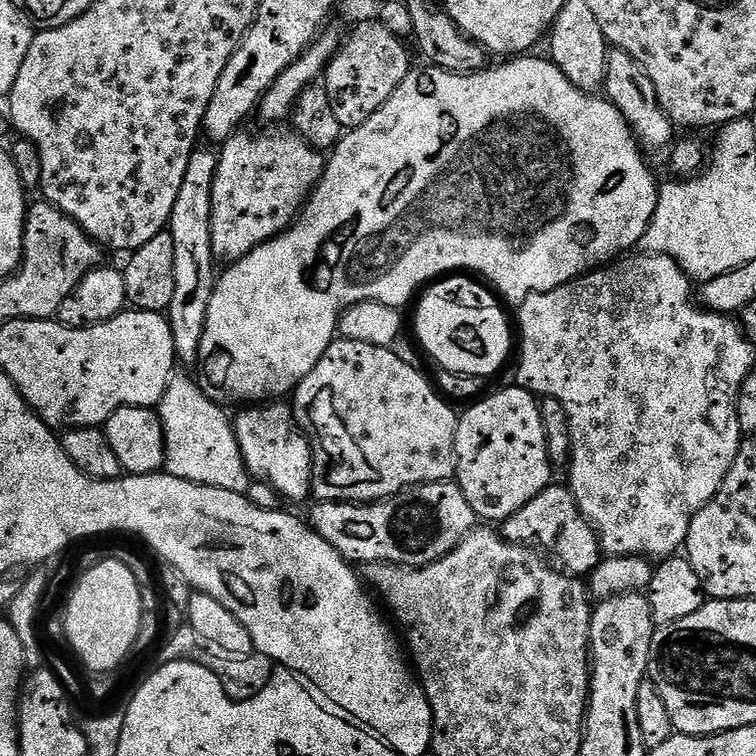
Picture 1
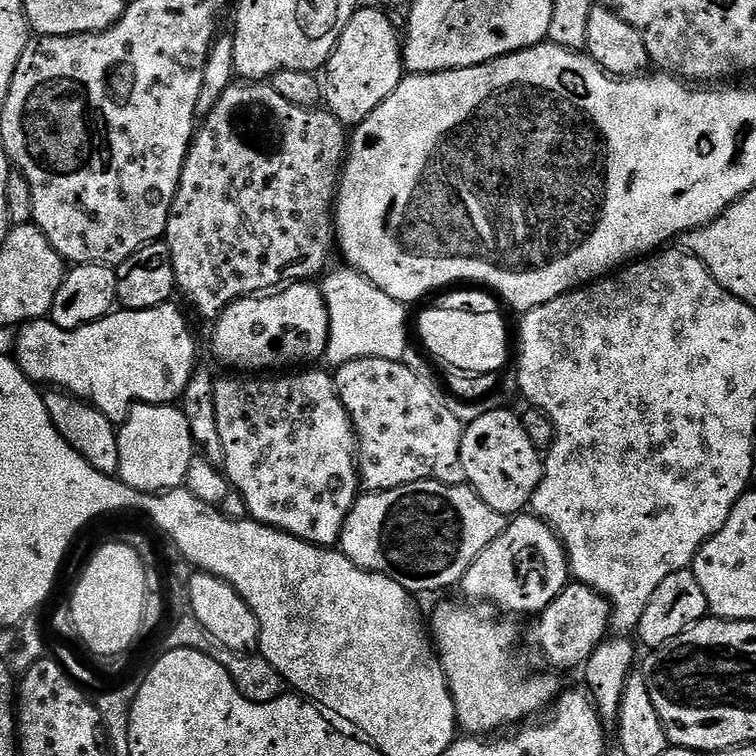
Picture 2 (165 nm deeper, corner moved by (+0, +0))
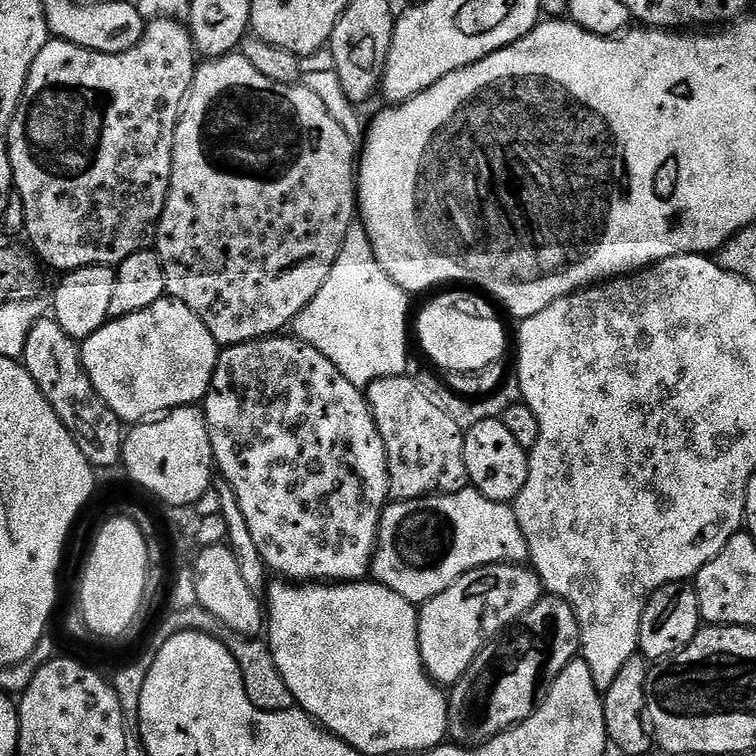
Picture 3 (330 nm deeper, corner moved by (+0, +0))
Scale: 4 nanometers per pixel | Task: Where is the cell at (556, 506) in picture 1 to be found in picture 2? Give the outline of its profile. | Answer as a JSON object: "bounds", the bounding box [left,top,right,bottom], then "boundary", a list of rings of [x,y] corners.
{"bounds":[458,514,569,614],"boundary":[[[520,514],[509,519],[504,533],[478,554],[458,588],[468,595],[465,597],[469,601],[487,602],[504,614],[539,614],[569,583],[568,554],[555,532],[539,516]]]}

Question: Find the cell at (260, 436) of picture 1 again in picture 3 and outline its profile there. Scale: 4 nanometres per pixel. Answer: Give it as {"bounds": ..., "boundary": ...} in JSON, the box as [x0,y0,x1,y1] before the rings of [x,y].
{"bounds":[202,334,390,582],"boundary":[[[277,334],[263,340],[251,340],[238,346],[230,346],[221,351],[216,359],[216,369],[208,387],[208,394],[202,401],[202,411],[208,423],[212,458],[219,475],[234,490],[238,498],[238,506],[246,517],[246,526],[250,526],[250,534],[258,545],[258,554],[262,554],[265,564],[277,577],[287,578],[292,582],[360,582],[371,573],[372,556],[376,553],[376,539],[380,529],[380,519],[384,508],[390,502],[390,474],[386,446],[382,442],[382,434],[378,434],[378,426],[372,417],[372,408],[368,404],[365,393],[354,386],[354,382],[342,378],[338,366],[326,358],[326,354],[318,354],[314,346],[304,340],[297,340],[292,334]]]}

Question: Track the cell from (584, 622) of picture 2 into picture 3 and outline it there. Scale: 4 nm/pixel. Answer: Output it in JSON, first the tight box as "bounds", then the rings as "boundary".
{"bounds":[449,595,580,746],"boundary":[[[545,595],[526,615],[504,629],[495,647],[480,651],[468,673],[451,689],[449,737],[461,746],[485,744],[530,718],[558,674],[566,670],[571,660],[577,659],[579,652],[580,627],[574,610],[557,596]]]}

